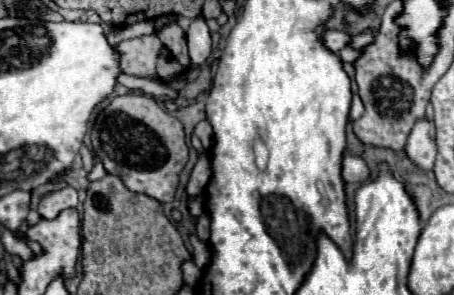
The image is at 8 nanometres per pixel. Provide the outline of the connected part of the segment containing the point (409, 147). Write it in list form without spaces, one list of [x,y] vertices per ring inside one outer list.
[[[420,120],[418,124],[414,124],[406,142],[406,156],[418,166],[418,170],[432,170],[436,160],[436,144],[434,130],[428,120]]]

